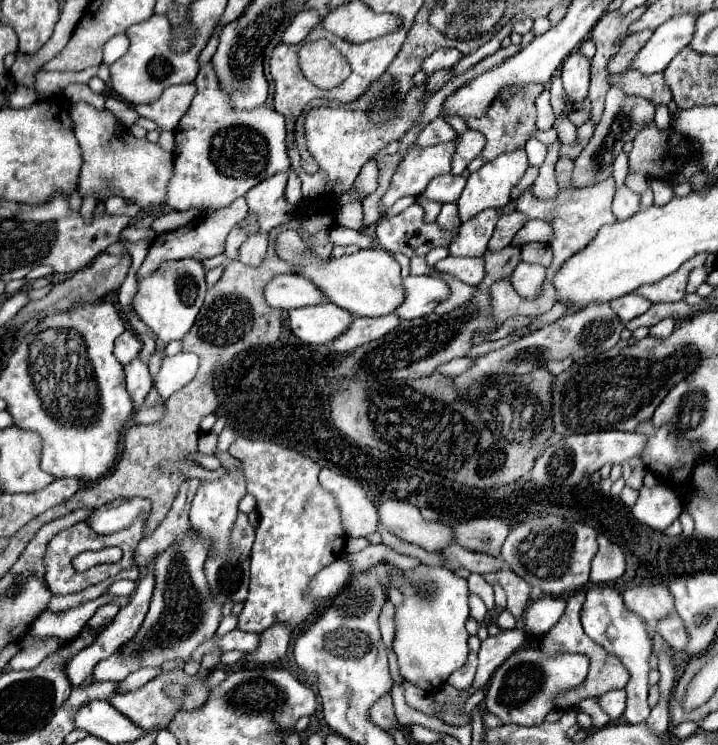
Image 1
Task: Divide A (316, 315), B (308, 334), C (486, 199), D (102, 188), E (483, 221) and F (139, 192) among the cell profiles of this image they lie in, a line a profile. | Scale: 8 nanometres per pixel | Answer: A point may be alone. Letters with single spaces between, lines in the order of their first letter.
A B
C
D F
E

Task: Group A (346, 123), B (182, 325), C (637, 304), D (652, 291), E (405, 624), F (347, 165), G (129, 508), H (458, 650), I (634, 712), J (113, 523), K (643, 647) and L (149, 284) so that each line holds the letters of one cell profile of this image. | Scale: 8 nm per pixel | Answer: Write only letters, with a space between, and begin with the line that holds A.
A F
B L
C
D
E H
G J
I K

